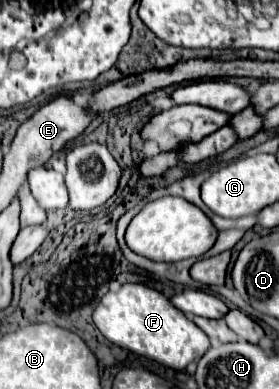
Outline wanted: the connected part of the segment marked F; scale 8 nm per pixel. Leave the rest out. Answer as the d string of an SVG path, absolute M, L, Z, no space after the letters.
M110 279L108 287L108 292L94 309L92 319L110 343L176 371L182 371L188 363L198 361L208 351L210 341L206 333L156 289L140 283L121 284L116 279Z

